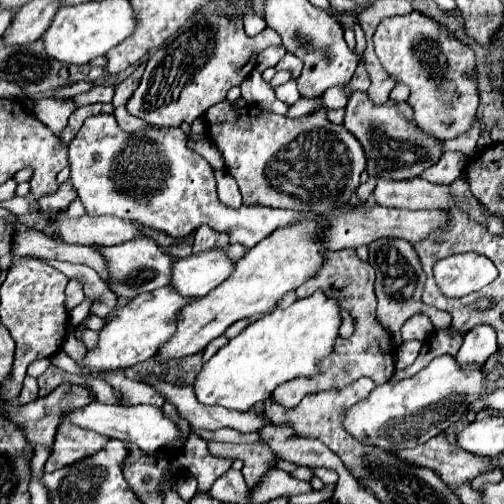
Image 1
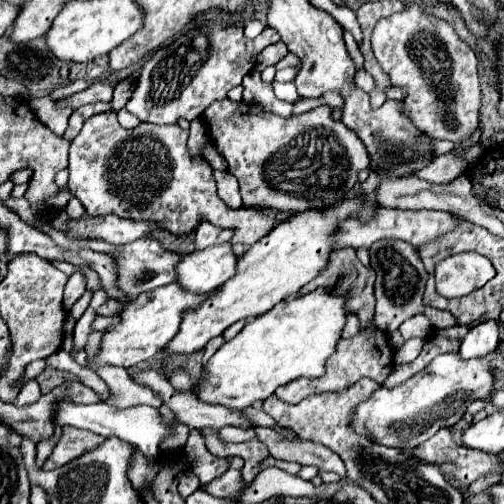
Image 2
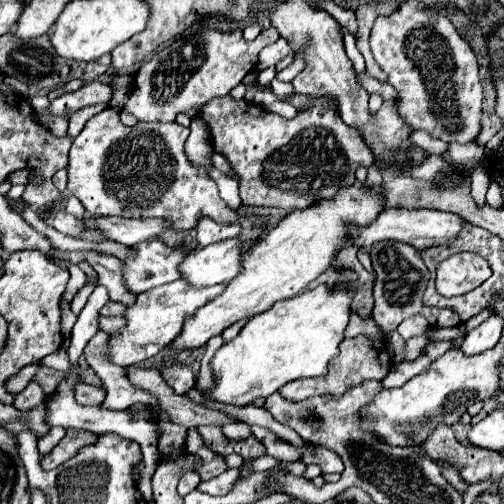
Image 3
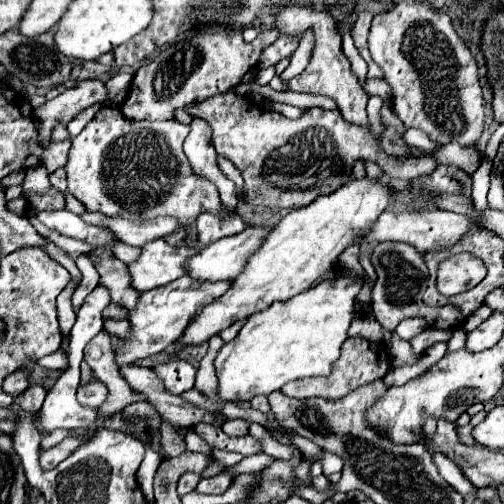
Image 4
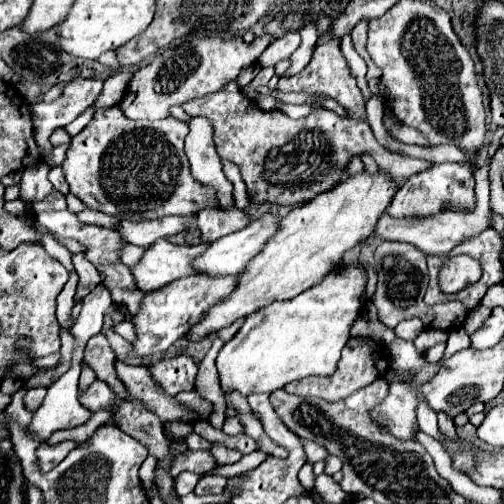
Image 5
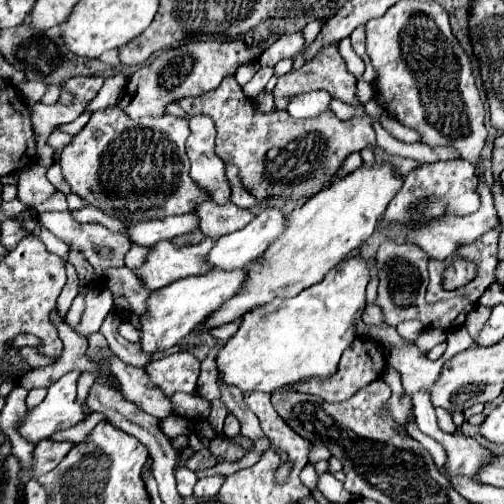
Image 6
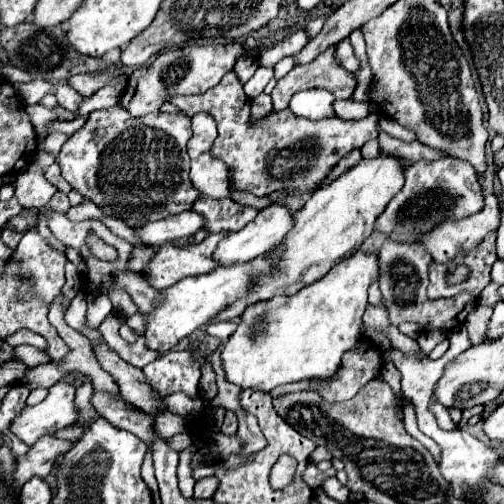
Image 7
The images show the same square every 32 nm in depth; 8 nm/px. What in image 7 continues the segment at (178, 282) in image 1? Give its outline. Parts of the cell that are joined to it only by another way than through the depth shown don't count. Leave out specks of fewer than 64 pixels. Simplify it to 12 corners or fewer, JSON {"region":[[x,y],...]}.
{"region":[[266,206],[222,238],[212,260],[224,268],[262,256],[288,234],[292,210]]}

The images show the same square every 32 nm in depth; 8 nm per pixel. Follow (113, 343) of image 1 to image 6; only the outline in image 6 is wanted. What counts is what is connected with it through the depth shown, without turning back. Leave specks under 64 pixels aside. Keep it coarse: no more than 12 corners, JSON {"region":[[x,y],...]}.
{"region":[[206,272],[150,294],[140,350],[164,352],[228,296],[240,272]]}

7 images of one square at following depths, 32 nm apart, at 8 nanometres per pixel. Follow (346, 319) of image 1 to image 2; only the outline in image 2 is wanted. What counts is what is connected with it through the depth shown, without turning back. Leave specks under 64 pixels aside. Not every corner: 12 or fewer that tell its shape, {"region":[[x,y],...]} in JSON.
{"region":[[347,314],[342,338],[355,336],[360,330],[356,316]]}

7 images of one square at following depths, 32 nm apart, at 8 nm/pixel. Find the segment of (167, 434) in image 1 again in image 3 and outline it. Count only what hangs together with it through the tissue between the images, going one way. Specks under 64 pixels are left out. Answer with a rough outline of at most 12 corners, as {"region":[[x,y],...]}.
{"region":[[70,372],[48,400],[50,428],[118,434],[144,454],[138,490],[153,501],[152,477],[162,436],[152,408],[108,410],[72,400]]}

